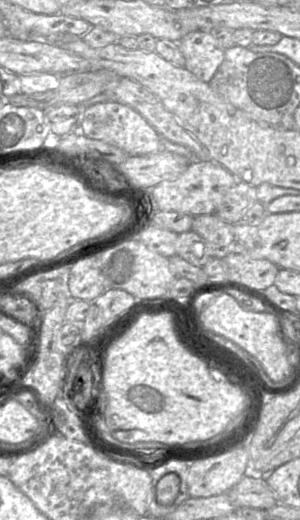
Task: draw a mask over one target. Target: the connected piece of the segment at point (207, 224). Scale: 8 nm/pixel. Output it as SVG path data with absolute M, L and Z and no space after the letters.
M215 214L195 216L192 231L200 235L209 248L209 256L222 259L235 241L232 225L221 220Z

